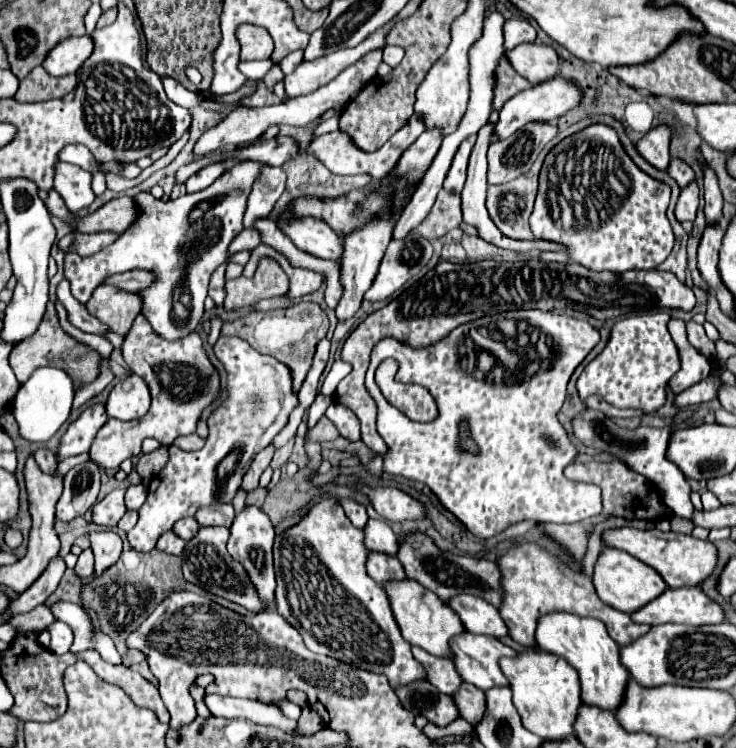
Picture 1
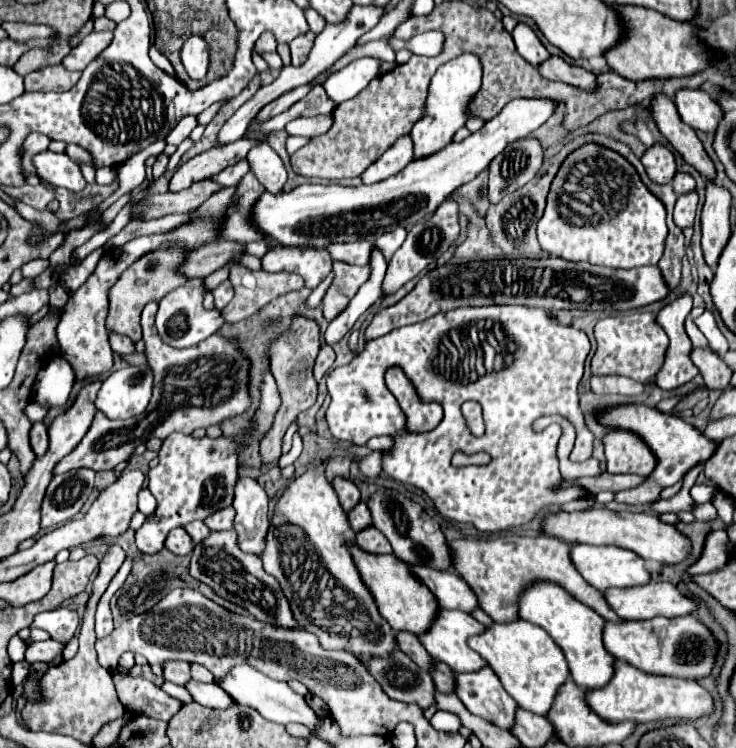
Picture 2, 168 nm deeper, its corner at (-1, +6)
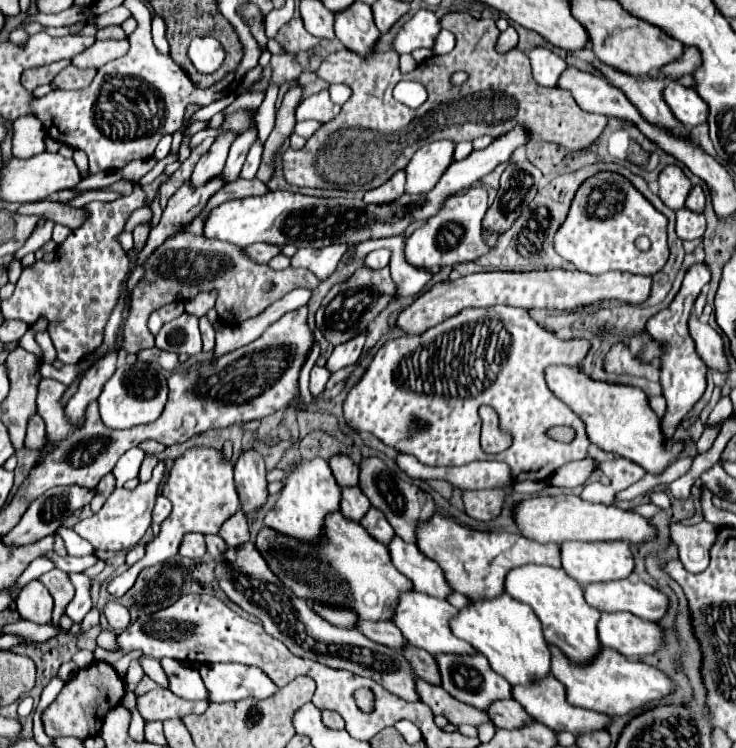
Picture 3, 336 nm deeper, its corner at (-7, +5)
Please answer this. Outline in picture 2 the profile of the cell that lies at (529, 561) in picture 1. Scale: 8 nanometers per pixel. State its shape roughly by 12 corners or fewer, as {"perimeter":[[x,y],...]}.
{"perimeter":[[548,536],[450,542],[456,572],[498,624],[554,582],[622,622]]}

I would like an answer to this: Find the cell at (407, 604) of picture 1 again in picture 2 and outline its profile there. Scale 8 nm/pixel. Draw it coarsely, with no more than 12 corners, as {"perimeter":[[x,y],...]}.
{"perimeter":[[394,554],[352,556],[396,632],[426,632],[440,604]]}

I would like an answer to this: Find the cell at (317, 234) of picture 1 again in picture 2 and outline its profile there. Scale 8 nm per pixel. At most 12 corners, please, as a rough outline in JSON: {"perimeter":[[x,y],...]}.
{"perimeter":[[330,244],[326,250],[334,260],[366,266],[372,244]]}

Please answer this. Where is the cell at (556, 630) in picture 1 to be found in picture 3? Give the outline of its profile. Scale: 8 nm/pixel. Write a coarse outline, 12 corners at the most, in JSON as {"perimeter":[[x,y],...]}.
{"perimeter":[[534,565],[506,575],[546,641],[572,663],[600,651],[600,611],[564,569]]}

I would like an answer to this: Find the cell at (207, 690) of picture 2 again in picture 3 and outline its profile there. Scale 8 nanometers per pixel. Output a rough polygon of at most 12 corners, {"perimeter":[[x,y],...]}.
{"perimeter":[[162,659],[168,689],[190,701],[208,699],[196,669]]}

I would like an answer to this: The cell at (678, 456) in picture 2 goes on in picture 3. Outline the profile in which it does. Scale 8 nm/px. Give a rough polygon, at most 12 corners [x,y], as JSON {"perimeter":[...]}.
{"perimeter":[[550,365],[546,385],[584,421],[590,443],[664,471],[664,445],[640,387]]}

